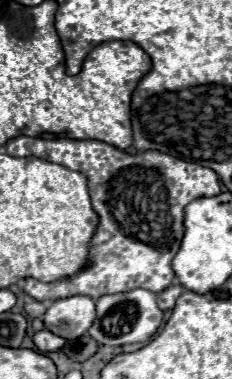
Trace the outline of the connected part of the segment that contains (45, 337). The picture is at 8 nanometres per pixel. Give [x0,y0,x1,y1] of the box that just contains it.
[32,329,66,353]

